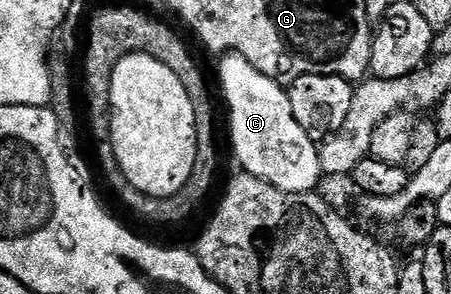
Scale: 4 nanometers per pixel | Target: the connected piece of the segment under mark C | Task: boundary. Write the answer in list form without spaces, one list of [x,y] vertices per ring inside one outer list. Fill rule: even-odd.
[[[234,53],[222,56],[219,83],[231,110],[231,143],[246,174],[264,179],[279,191],[305,193],[318,188],[323,170],[319,164],[316,140],[293,117],[291,96],[275,80],[265,77],[245,57]]]

